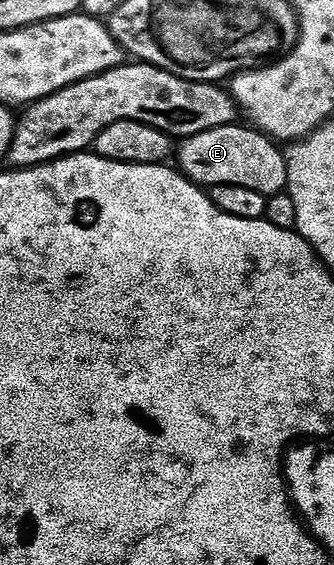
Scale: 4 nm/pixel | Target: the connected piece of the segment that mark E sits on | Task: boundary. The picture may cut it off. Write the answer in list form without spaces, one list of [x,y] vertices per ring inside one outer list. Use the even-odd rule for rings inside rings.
[[[242,123],[212,127],[212,131],[200,131],[200,135],[183,137],[177,142],[176,157],[177,153],[177,168],[183,177],[190,178],[195,185],[248,187],[251,191],[260,191],[260,195],[267,199],[274,199],[278,192],[286,189],[288,167],[279,142]]]

